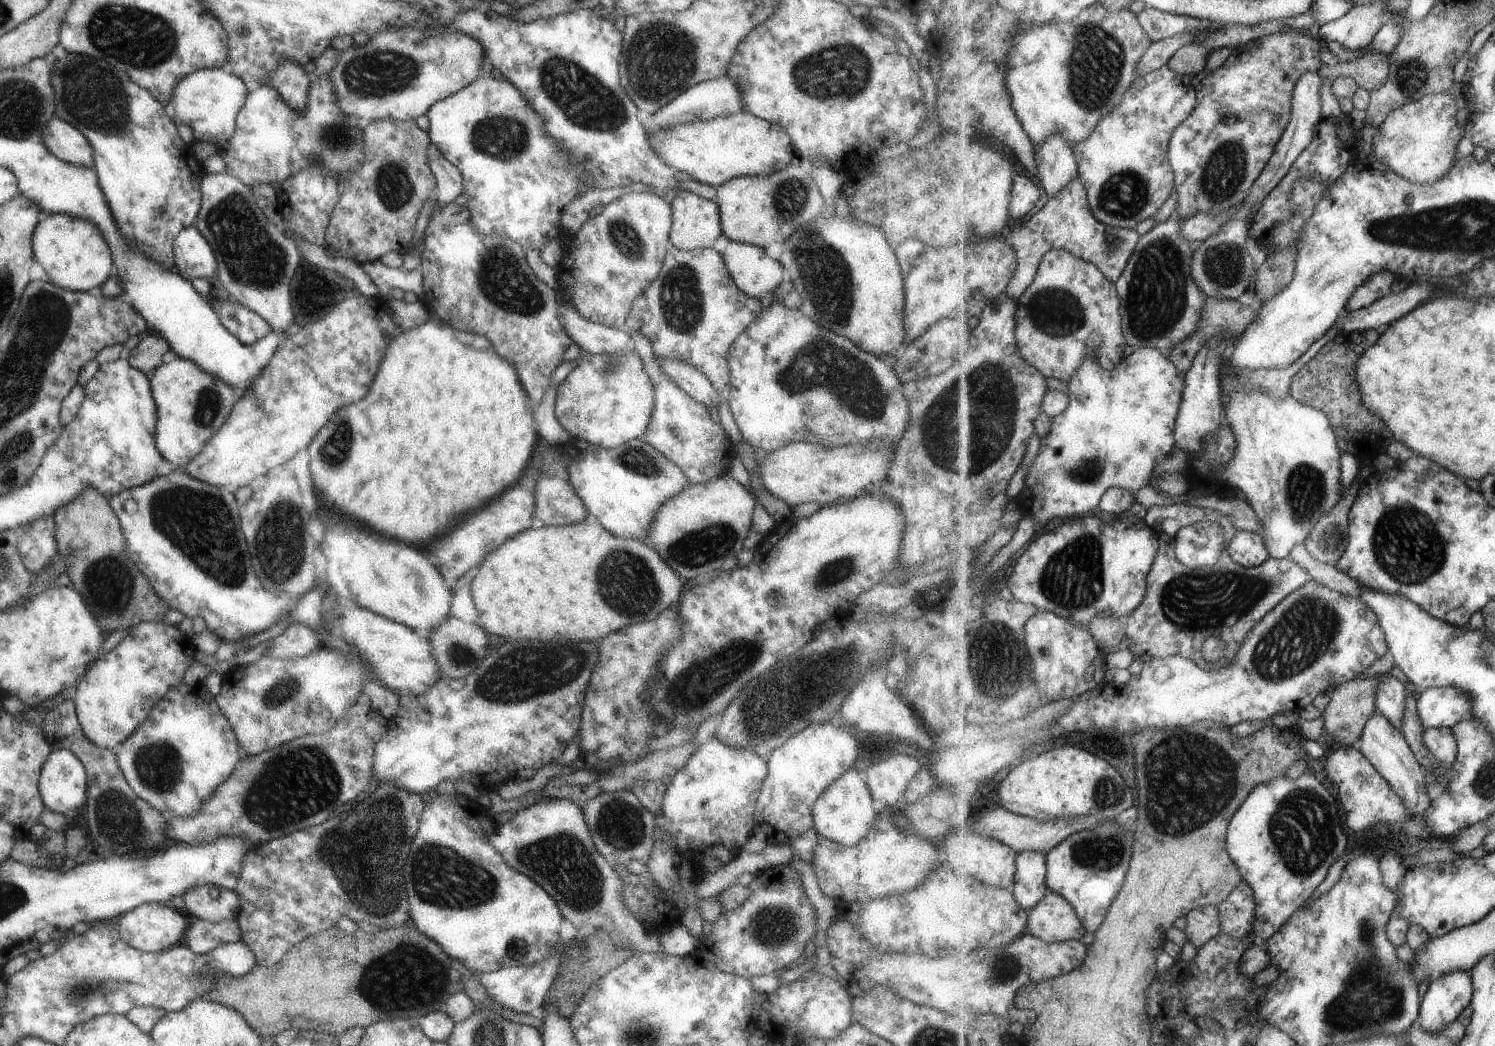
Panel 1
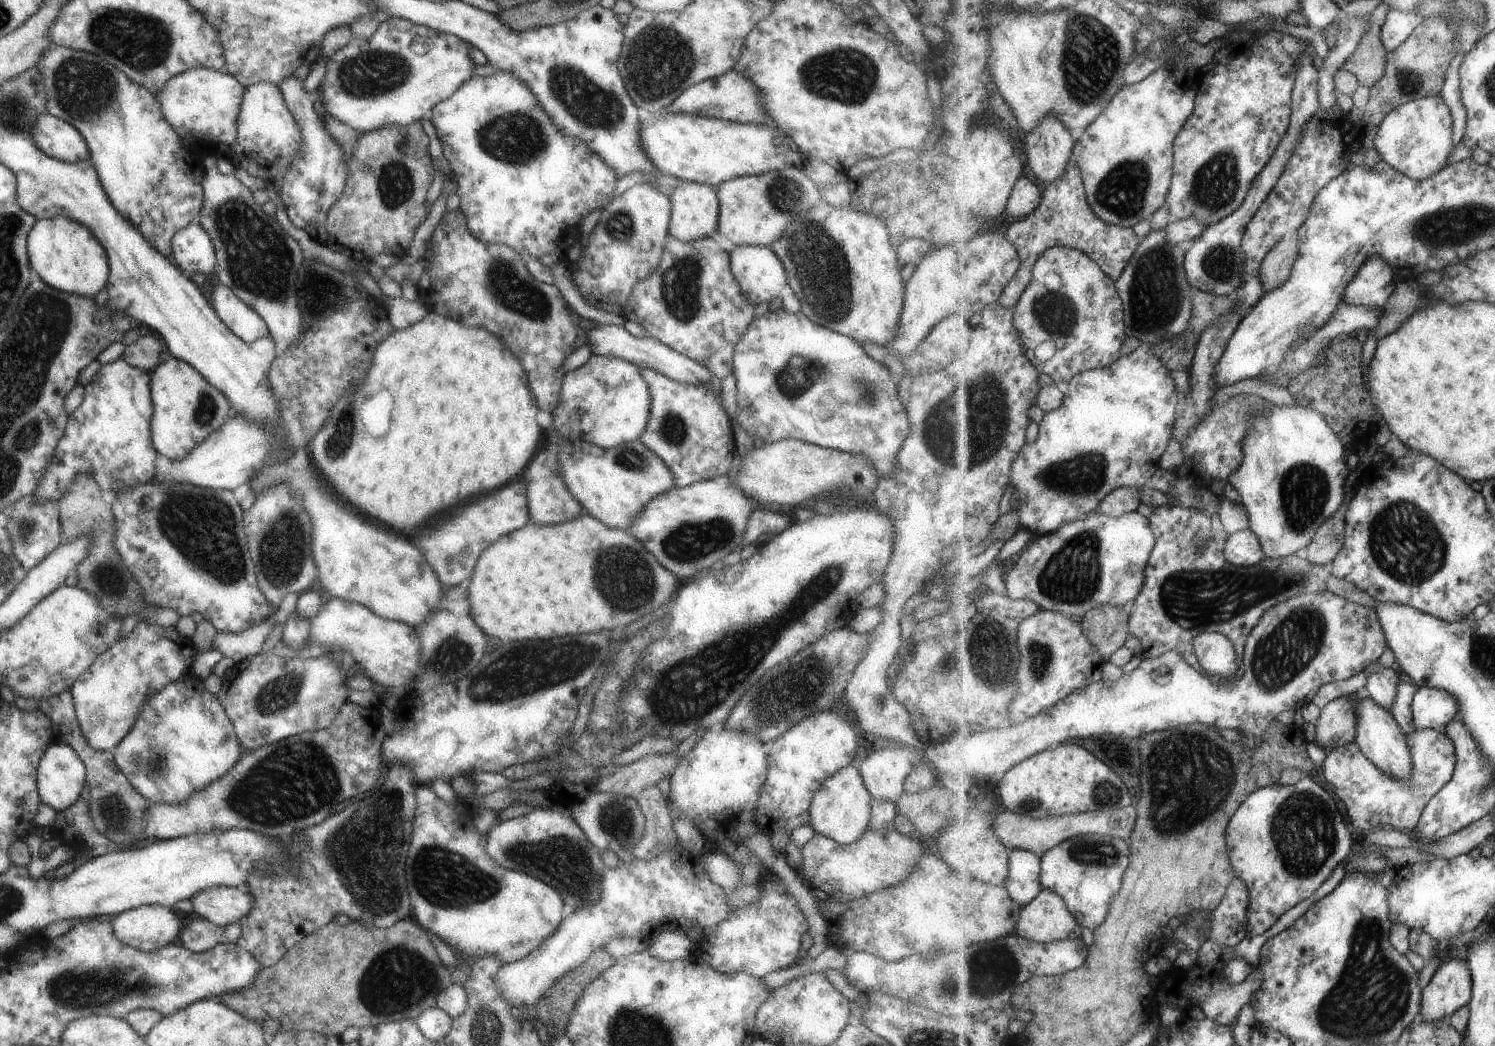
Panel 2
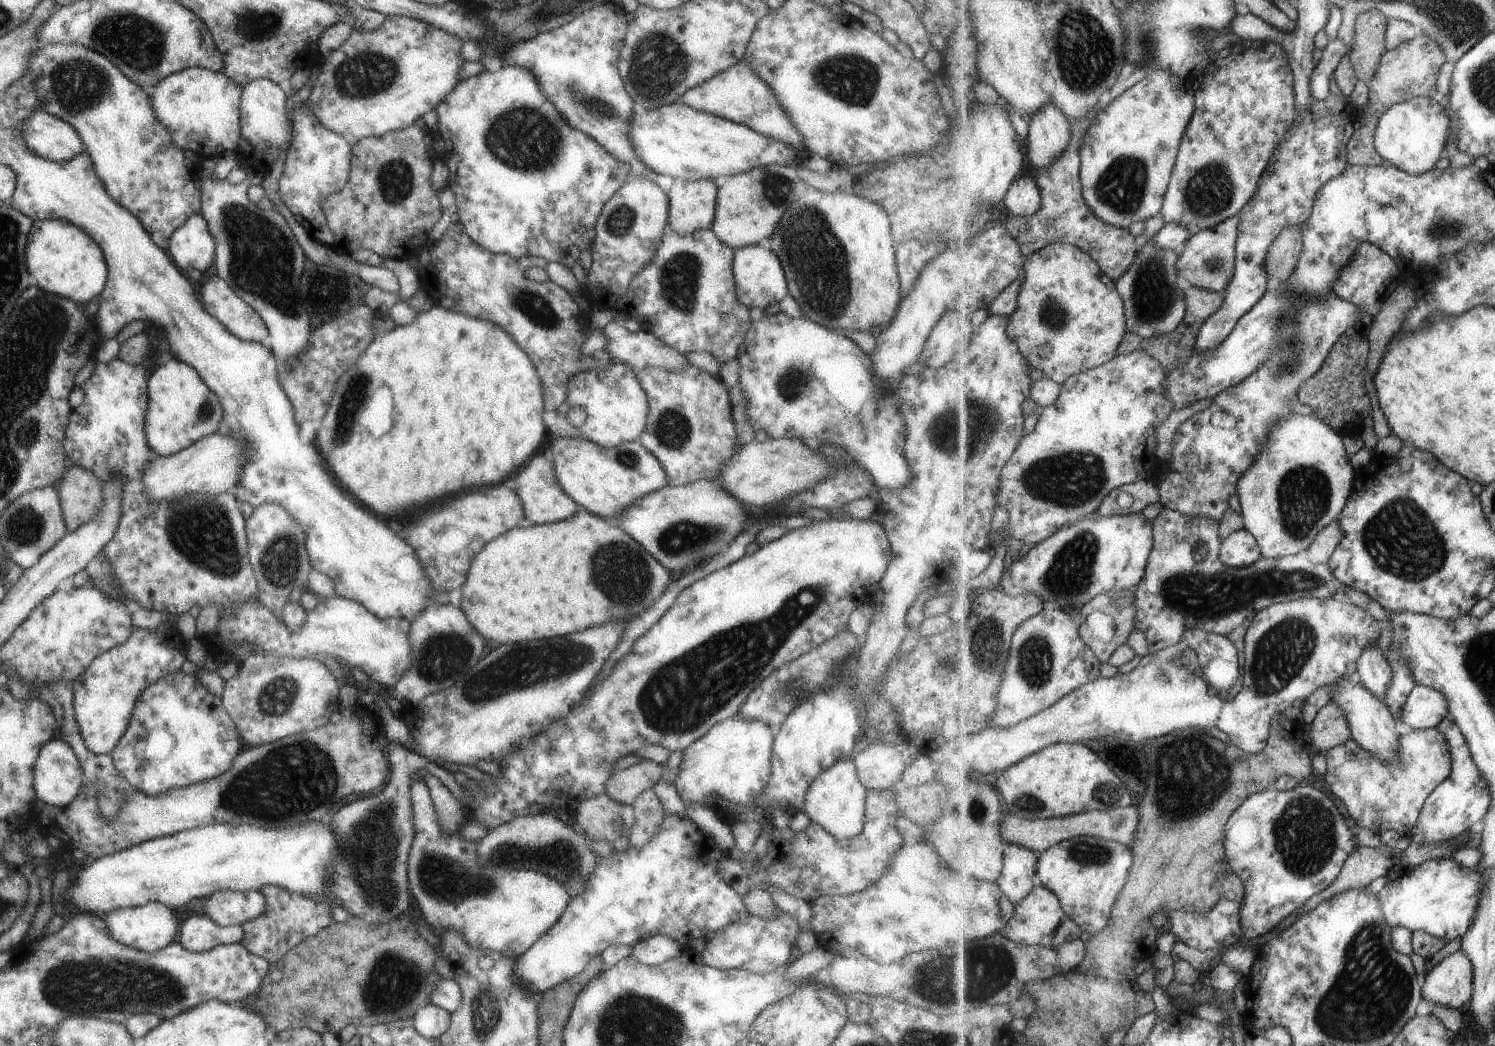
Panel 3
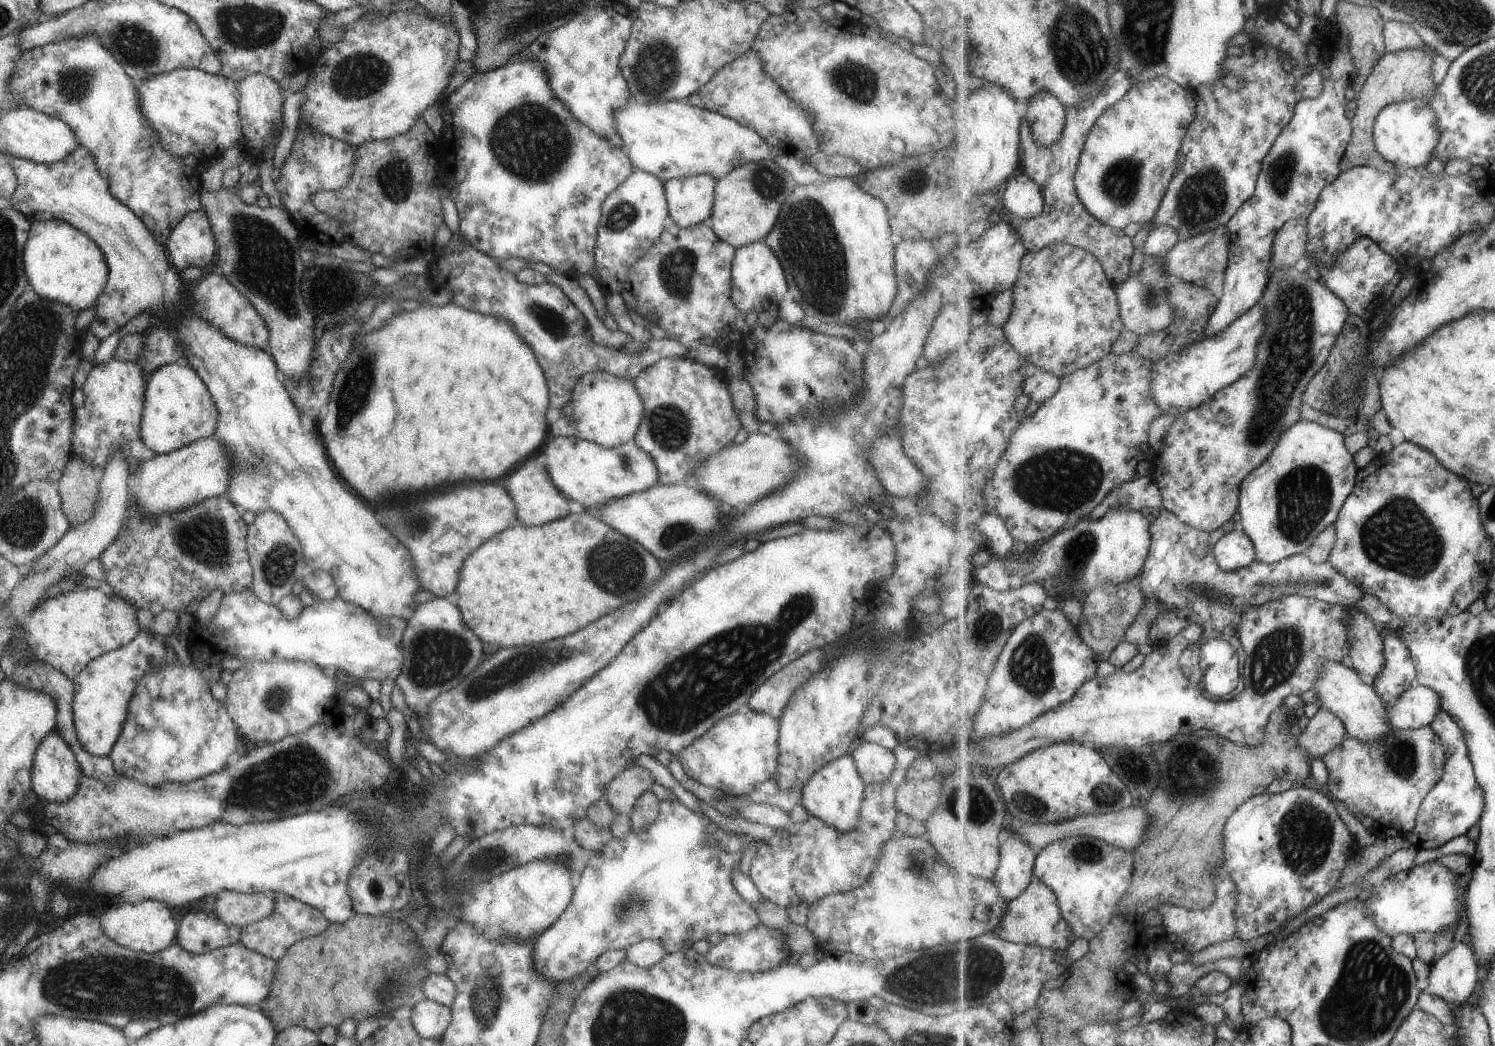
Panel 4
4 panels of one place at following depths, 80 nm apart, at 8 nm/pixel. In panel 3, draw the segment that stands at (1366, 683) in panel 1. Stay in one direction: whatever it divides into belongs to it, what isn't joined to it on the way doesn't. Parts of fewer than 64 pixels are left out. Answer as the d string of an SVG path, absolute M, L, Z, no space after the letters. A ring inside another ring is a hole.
M1331 700L1321 707L1310 724L1310 743L1313 751L1329 752L1352 738L1348 716L1339 703Z

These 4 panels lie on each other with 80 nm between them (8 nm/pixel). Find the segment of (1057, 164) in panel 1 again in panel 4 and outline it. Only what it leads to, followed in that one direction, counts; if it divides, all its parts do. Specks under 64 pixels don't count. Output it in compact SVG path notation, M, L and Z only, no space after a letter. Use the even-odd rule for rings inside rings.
M1049 91L1038 92L1028 103L1025 118L1030 120L1030 129L1035 144L1053 147L1066 130L1066 105Z

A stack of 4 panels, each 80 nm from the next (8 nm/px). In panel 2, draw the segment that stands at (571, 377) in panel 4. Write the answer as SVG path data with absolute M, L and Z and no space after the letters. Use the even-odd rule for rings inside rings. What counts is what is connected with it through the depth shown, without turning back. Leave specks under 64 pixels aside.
M459 209L444 212L435 226L423 252L423 272L417 280L417 300L427 311L437 312L451 320L459 320L463 326L479 326L495 334L507 350L523 364L529 390L535 398L537 409L552 413L559 400L563 360L574 352L575 337L580 330L582 318L567 305L553 284L537 282L527 274L524 259L501 244L485 244L467 232L465 218Z

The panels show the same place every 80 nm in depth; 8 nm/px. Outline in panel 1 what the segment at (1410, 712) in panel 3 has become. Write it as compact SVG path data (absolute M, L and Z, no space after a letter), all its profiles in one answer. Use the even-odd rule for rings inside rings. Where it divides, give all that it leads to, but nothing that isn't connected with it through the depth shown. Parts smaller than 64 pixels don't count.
M1455 686L1422 690L1416 702L1419 718L1425 728L1453 728L1461 720L1475 716L1473 698Z

